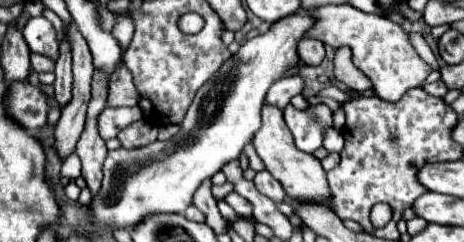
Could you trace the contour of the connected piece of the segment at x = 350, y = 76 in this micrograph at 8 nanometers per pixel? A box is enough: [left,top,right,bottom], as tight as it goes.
[334,49,372,91]

